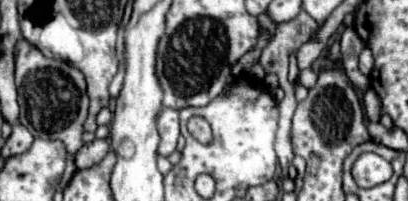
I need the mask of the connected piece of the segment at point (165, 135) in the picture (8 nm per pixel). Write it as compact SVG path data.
M162 108L158 116L158 132L160 132L160 156L170 156L176 150L176 142L180 138L180 120L178 110L174 108Z

